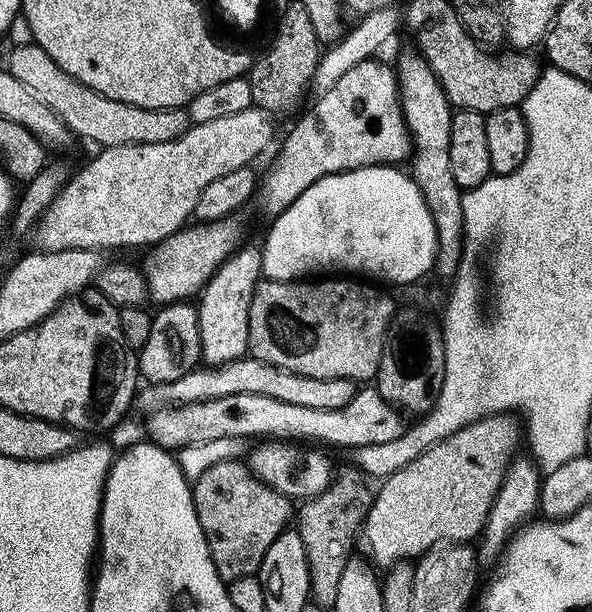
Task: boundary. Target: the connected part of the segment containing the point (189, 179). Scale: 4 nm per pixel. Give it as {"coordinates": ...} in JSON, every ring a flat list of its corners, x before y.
{"coordinates":[[250,107,244,112,238,112,233,116,224,116,223,119,210,120,205,124,193,123,186,130,184,136,178,137,176,140,168,141,163,144,136,144,136,145,114,145,103,147,98,156,94,157,84,168,79,172,71,173,70,181,66,183,66,187,54,197,54,203,44,212,44,216,39,220,37,226,32,231,32,239,34,238,35,247,38,250,80,250,90,249,103,251,104,248,126,248,134,246,155,246,166,239,168,236,175,234,176,231,193,217,193,212,196,206,196,199,204,192,204,187,207,184,212,184,217,177,224,176,225,173,234,172,237,168,251,165,253,159,262,151,264,151,274,136,273,119,264,110,259,110,258,107]]}

